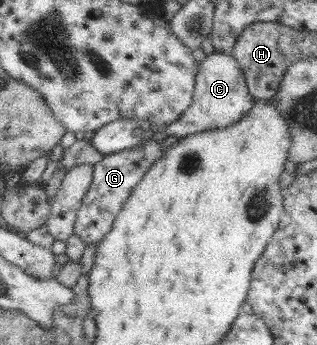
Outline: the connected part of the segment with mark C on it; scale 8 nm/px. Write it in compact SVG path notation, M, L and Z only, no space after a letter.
M213 51L199 65L197 86L190 106L182 117L166 127L165 133L170 136L186 137L202 133L209 129L222 129L238 123L253 108L253 95L247 84L244 70L233 55Z

